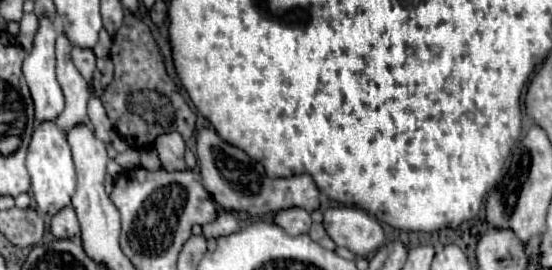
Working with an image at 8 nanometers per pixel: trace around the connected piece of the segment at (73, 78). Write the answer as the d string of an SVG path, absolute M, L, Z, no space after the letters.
M59 33L55 49L57 49L57 81L65 95L65 109L55 123L63 131L69 131L77 123L89 123L87 117L89 91L85 79L81 77L81 73L77 73L77 67L71 61L73 45L65 33Z

